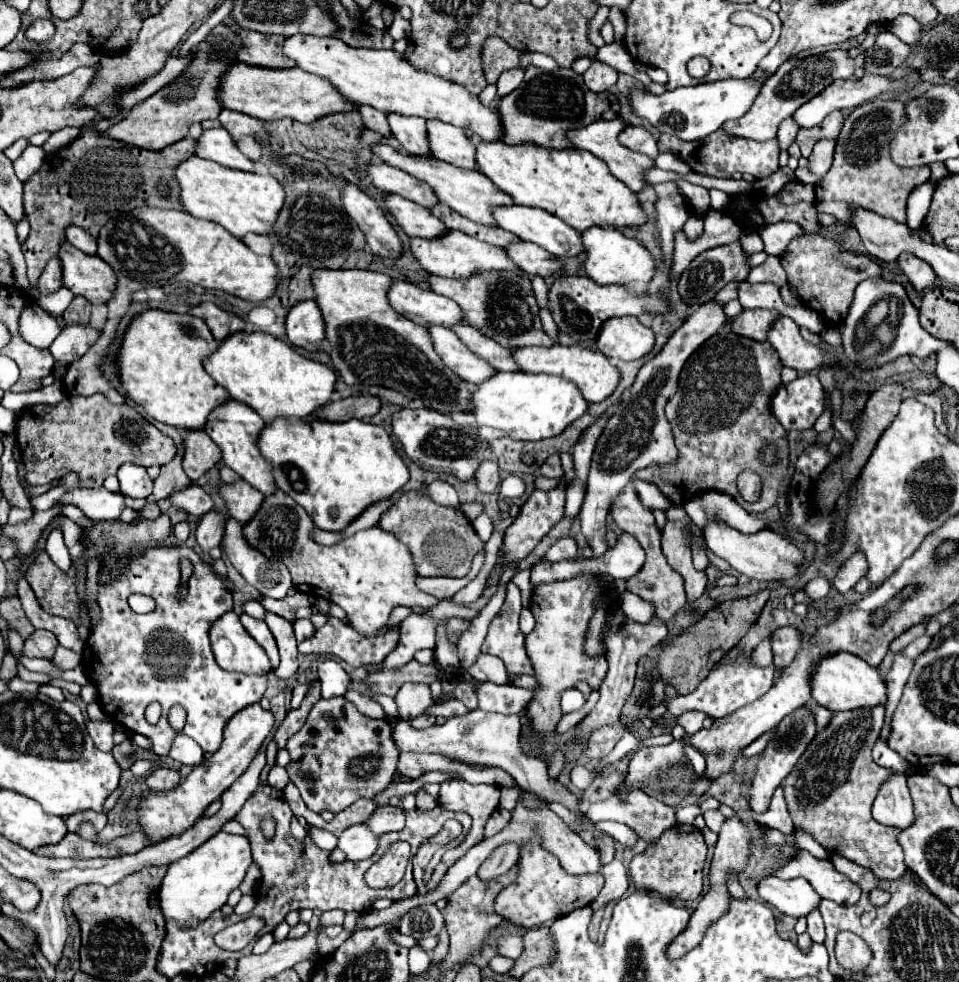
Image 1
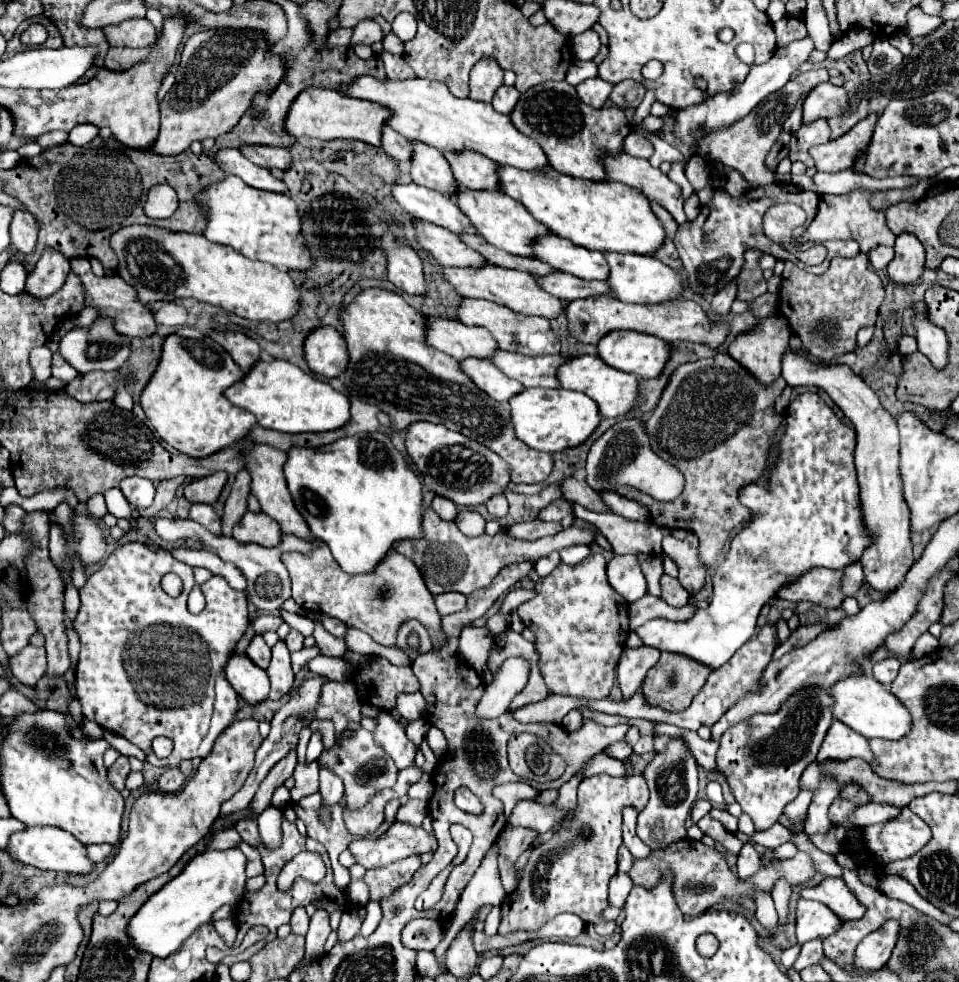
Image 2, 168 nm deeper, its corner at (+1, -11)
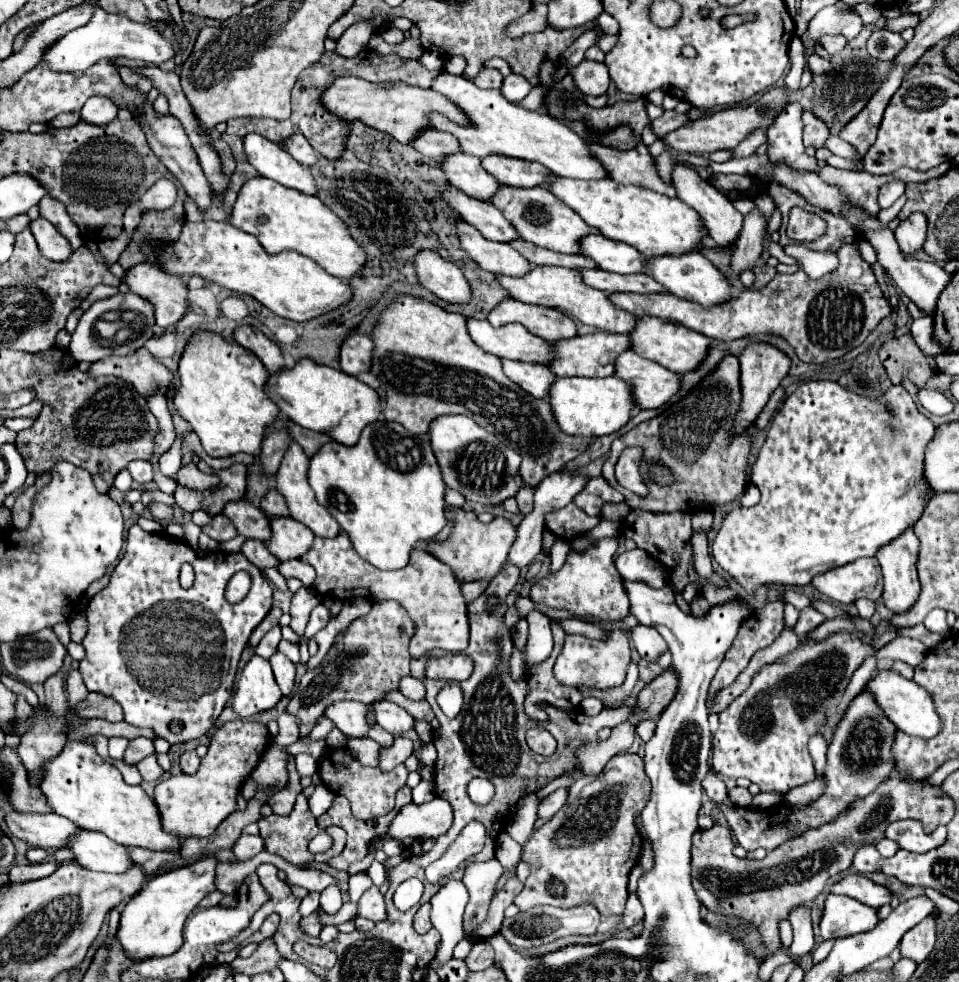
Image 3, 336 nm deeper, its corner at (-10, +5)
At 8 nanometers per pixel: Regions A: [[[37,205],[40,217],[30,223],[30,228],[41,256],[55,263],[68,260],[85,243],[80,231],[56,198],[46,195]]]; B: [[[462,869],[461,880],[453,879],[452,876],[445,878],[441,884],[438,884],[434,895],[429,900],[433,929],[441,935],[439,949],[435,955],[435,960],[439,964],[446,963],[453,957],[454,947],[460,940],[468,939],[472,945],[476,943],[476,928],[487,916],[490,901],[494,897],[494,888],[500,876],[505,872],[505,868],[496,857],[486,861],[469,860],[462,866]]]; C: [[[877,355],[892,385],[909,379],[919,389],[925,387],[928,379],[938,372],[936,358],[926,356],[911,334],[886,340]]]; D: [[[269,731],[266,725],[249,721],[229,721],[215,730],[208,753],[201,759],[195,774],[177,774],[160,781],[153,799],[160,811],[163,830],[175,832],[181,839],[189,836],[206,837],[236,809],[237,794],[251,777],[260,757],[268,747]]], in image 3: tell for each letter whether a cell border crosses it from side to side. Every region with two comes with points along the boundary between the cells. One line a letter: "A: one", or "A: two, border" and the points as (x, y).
A: two, border (40, 217), (47, 219), (63, 235), (73, 250)
B: two, border (461, 880), (468, 893), (468, 899), (462, 915), (463, 936), (465, 938)
C: one
D: one

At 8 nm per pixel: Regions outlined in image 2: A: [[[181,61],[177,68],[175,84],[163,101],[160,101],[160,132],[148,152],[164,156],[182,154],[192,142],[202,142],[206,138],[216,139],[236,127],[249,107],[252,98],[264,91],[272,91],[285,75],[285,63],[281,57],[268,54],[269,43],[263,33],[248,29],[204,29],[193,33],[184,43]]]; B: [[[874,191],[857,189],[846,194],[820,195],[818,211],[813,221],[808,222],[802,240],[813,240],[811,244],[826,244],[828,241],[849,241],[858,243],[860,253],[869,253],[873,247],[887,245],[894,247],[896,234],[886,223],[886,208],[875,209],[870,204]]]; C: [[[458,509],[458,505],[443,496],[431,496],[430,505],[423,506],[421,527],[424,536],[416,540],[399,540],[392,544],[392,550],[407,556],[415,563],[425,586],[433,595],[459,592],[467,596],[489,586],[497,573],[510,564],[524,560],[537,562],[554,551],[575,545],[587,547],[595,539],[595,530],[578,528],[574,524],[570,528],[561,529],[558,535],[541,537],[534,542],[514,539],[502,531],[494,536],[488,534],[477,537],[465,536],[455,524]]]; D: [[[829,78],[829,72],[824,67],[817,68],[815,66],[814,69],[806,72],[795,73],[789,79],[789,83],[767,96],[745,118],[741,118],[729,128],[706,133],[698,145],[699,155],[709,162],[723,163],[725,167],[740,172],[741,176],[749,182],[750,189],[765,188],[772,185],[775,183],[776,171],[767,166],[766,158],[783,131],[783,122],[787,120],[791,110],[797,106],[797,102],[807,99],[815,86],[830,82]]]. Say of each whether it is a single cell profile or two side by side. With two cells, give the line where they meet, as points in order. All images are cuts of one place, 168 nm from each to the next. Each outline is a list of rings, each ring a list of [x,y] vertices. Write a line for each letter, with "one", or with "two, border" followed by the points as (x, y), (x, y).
A: one
B: one
C: two, border (430, 504), (443, 519), (454, 521)
D: one

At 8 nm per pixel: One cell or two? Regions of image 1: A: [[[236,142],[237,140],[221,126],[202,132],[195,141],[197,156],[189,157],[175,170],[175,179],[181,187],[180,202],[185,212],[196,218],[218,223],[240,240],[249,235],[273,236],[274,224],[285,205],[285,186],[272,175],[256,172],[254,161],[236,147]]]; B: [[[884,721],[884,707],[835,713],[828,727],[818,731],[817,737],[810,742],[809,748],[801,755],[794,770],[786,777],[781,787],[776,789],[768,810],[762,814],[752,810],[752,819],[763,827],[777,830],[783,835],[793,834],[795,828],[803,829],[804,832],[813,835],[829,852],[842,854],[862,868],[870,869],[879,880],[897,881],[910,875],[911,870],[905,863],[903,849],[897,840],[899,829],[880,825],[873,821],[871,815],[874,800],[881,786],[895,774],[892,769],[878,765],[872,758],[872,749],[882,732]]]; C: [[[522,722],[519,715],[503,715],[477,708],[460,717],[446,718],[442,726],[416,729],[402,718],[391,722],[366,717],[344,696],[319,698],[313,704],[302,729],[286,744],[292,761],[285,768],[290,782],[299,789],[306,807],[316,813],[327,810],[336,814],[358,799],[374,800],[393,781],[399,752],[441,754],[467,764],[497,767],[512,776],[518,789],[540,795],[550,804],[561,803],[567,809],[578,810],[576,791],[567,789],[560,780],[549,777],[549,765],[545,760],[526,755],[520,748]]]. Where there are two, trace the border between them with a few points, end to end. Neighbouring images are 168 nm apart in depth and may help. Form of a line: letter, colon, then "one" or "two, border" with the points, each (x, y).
A: two, border (197, 156), (220, 162), (232, 168), (255, 172)
B: two, border (781, 787), (787, 810), (795, 827)
C: two, border (390, 721), (388, 723), (390, 734), (393, 743), (399, 751)

